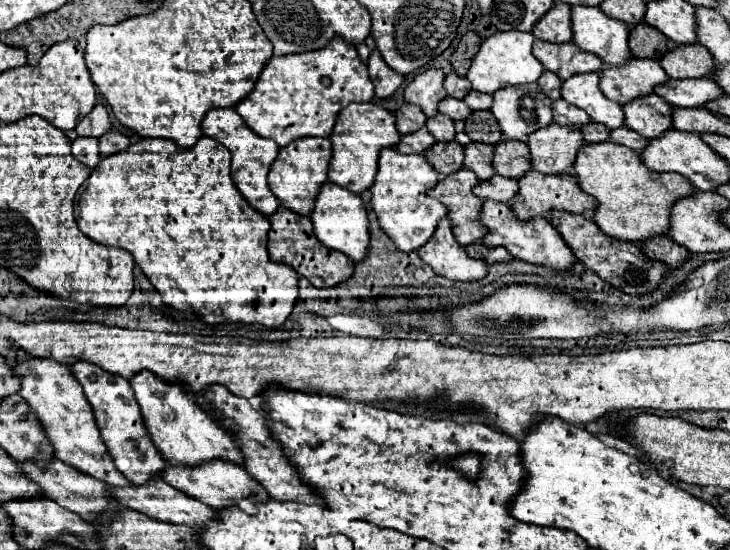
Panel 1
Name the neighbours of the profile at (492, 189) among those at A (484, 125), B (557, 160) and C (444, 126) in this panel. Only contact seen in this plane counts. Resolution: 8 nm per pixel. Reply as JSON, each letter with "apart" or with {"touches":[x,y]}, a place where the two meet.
{"A":"apart","B":"apart","C":"apart"}

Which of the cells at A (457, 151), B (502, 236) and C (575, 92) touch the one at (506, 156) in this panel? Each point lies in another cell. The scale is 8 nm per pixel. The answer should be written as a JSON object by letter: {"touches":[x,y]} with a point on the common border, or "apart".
{"A":"apart","B":"apart","C":"apart"}

